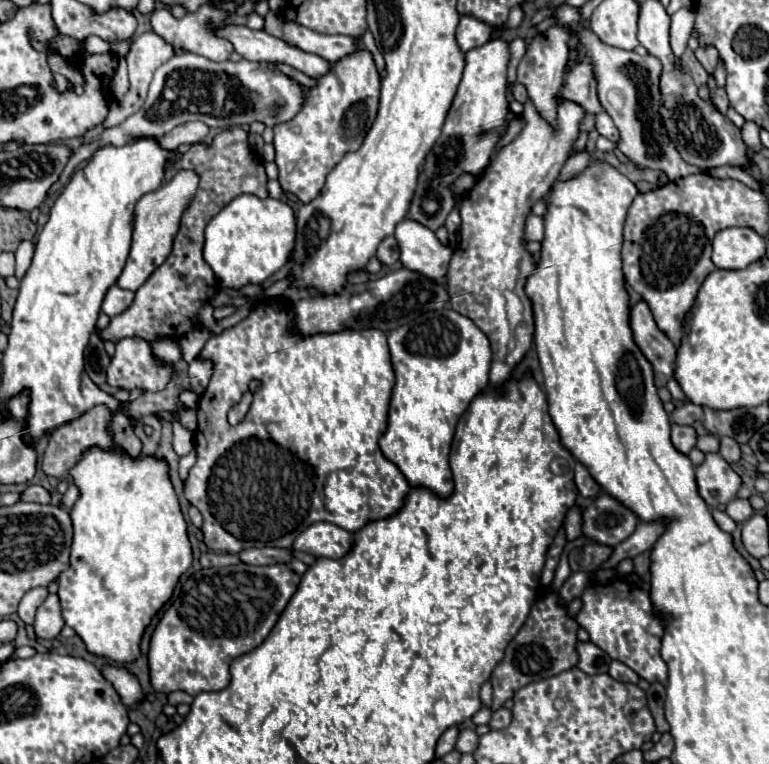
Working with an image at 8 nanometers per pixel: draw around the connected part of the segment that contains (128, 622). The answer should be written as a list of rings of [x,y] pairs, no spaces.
[[[88,447],[88,451],[84,451],[84,455],[80,457],[80,461],[72,467],[70,477],[74,481],[74,485],[80,491],[78,501],[74,503],[74,507],[70,509],[70,519],[74,525],[74,541],[70,547],[70,569],[66,569],[64,573],[60,573],[58,577],[58,597],[62,603],[62,615],[66,625],[70,625],[86,643],[88,651],[94,655],[106,655],[118,663],[128,663],[134,661],[140,655],[140,639],[142,633],[146,629],[146,625],[152,621],[152,617],[162,609],[162,605],[170,599],[180,575],[192,565],[192,547],[190,547],[190,539],[188,539],[188,531],[186,531],[186,521],[182,517],[180,511],[180,503],[176,497],[176,491],[172,487],[170,481],[170,467],[164,459],[158,457],[130,457],[126,451],[120,451],[116,447],[110,449],[102,449],[102,447]]]

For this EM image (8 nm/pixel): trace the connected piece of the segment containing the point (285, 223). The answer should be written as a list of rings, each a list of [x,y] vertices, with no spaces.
[[[240,195],[208,223],[204,261],[212,267],[220,287],[242,289],[252,281],[266,281],[280,267],[284,267],[294,247],[294,237],[296,217],[284,201]]]

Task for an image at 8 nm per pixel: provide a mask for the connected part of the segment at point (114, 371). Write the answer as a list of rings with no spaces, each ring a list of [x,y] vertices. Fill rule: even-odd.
[[[140,337],[120,339],[106,369],[106,383],[118,389],[160,391],[168,385],[172,367],[154,359],[148,341]]]

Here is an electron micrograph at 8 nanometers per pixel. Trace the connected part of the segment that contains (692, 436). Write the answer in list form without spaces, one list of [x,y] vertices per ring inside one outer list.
[[[672,425],[672,443],[678,451],[690,453],[690,449],[696,445],[696,431],[692,427],[682,427],[682,425]]]

